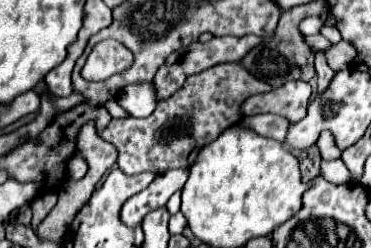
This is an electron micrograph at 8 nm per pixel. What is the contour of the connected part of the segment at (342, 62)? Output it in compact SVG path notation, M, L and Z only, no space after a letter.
M340 41L336 47L328 49L326 57L328 57L328 65L334 69L334 71L340 71L340 69L346 69L350 67L350 63L354 63L354 47L352 43L348 41Z

